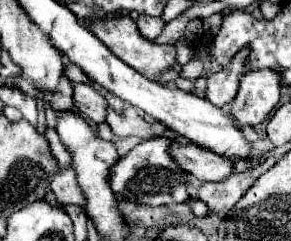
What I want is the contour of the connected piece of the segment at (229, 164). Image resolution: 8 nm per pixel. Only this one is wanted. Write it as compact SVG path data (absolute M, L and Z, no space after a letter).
M178 142L174 144L172 150L176 162L180 164L182 170L190 172L192 176L200 178L202 182L218 182L234 174L234 158L222 158L222 154L216 154L212 150L200 148L192 142Z

